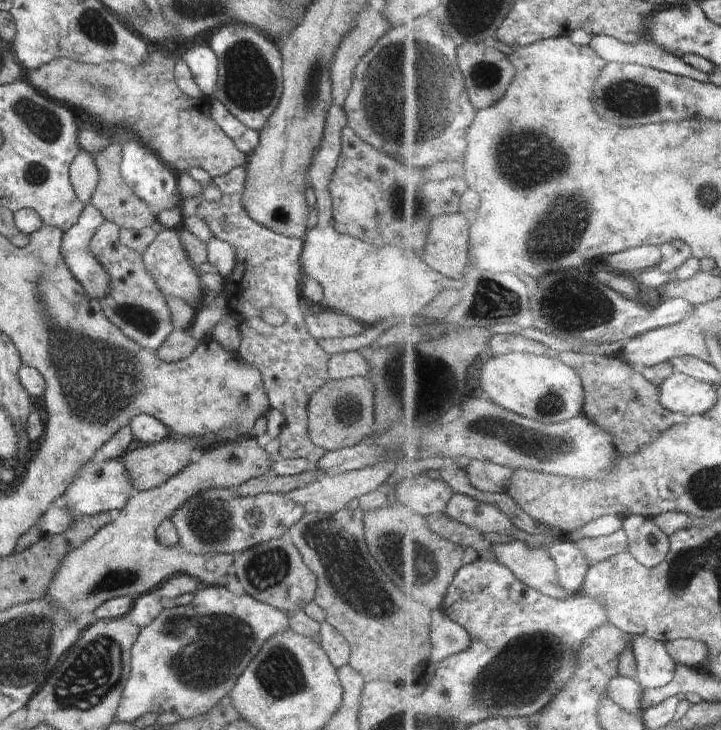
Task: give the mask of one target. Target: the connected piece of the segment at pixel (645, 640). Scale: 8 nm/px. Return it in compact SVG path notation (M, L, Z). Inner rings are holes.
M638 636L634 652L638 654L636 679L644 689L661 689L674 680L678 664L664 642L656 642L650 636Z

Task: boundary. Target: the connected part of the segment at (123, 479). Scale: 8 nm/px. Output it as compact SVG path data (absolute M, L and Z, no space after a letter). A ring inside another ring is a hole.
M92 460L86 463L82 470L79 470L74 482L71 482L71 485L67 487L58 503L70 509L72 514L99 515L110 513L114 515L126 506L129 498L136 492L138 490L133 487L131 478L121 460L107 460L97 463Z

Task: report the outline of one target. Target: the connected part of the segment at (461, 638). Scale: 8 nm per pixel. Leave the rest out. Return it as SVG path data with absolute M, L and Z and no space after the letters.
M434 612L434 662L428 670L428 682L434 678L434 674L448 656L458 654L462 650L468 650L472 646L472 636L468 630L454 620L450 620L444 612Z

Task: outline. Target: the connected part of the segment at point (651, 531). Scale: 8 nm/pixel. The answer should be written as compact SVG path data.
M644 515L629 516L625 520L624 529L630 539L629 551L634 555L634 558L638 559L638 562L641 562L647 567L654 568L667 560L671 551L671 538L667 532L664 532L664 530L658 526L656 518Z

